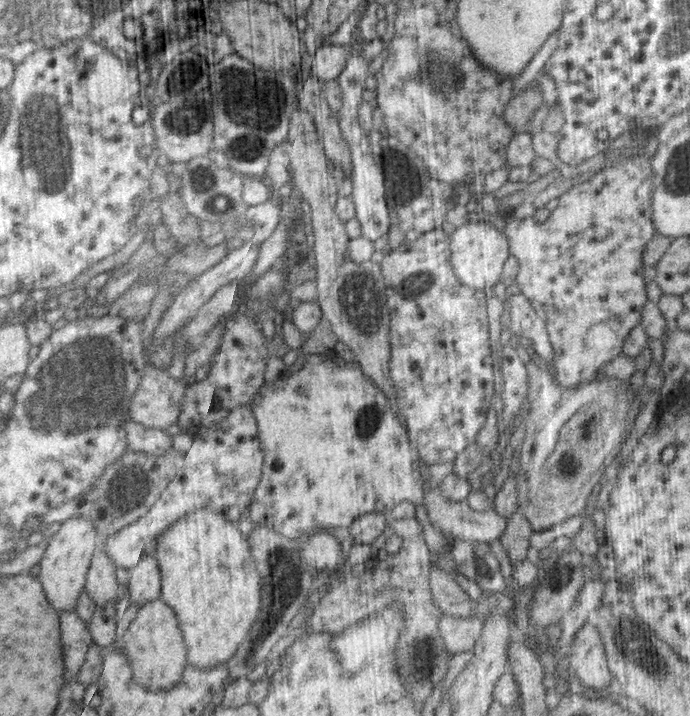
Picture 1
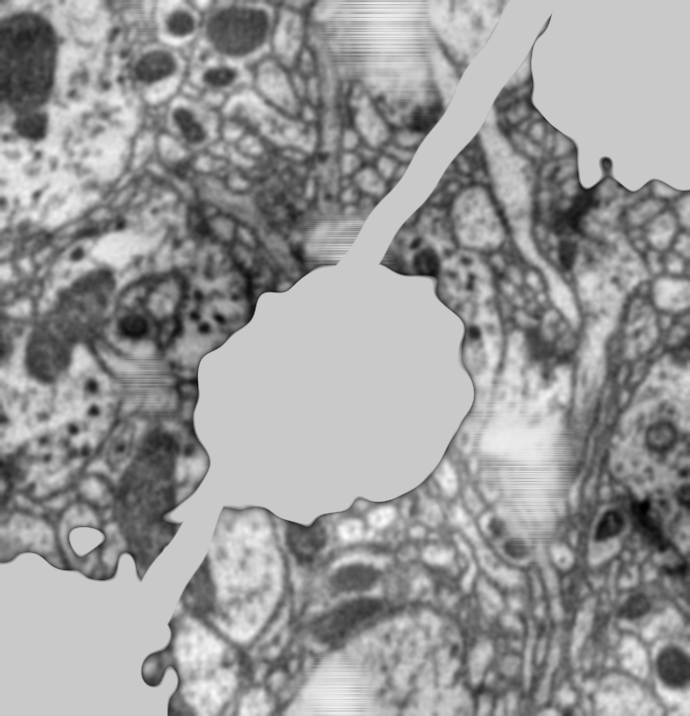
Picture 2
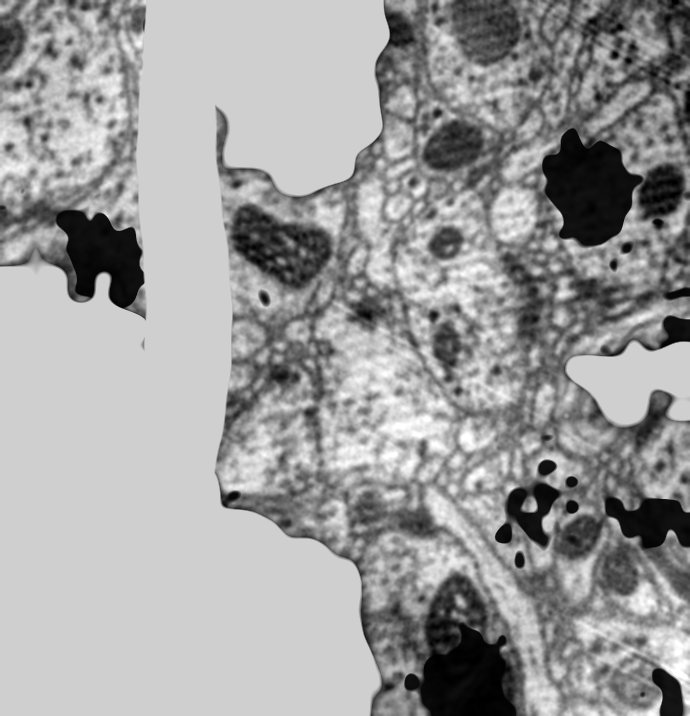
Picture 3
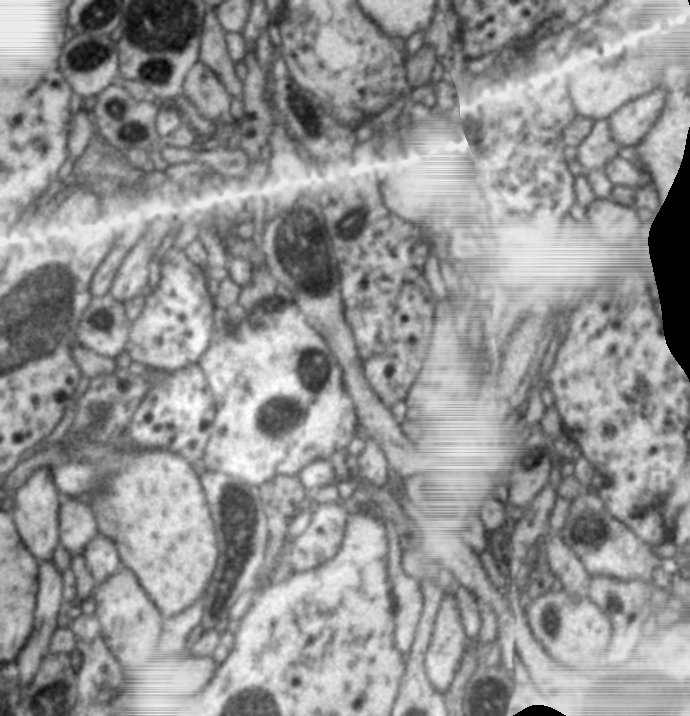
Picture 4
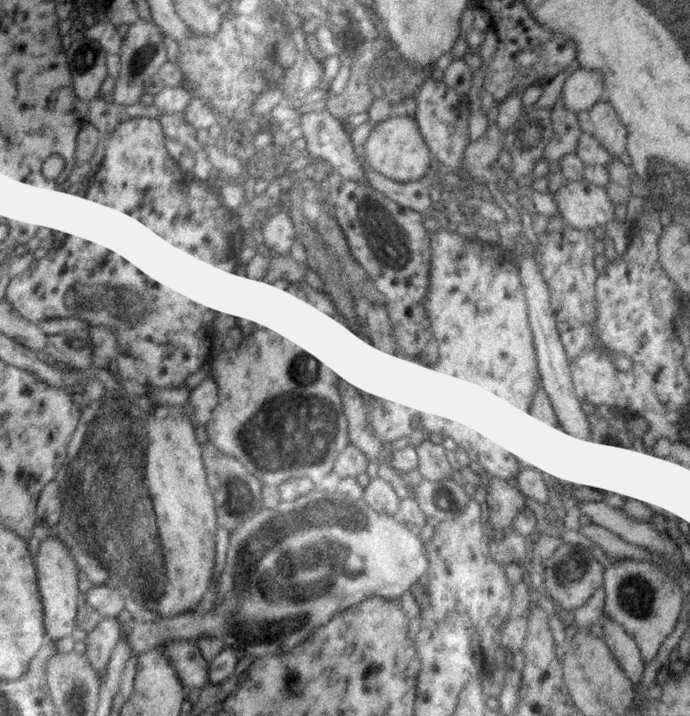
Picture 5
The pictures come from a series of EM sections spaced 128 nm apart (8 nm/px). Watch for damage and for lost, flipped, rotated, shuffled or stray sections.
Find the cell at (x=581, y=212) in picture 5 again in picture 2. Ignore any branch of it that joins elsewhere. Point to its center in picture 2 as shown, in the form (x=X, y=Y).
(x=679, y=296)

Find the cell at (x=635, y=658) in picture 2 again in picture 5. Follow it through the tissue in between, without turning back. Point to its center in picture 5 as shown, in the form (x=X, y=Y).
(x=623, y=646)

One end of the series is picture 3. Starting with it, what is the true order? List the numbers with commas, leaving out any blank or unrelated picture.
3, 1, 4, 2, 5

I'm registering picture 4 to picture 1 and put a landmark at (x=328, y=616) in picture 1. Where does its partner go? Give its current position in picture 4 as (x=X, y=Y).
(x=296, y=561)

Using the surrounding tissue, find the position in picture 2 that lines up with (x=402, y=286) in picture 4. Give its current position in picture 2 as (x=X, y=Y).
(x=479, y=322)

